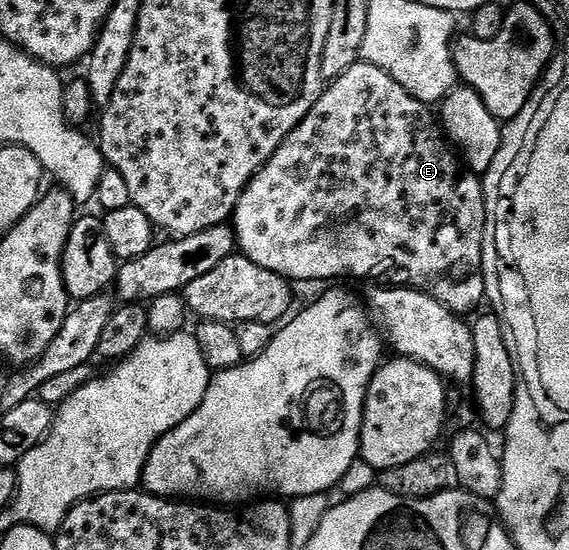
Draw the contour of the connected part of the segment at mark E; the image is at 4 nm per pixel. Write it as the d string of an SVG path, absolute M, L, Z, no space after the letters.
M367 62L356 63L351 69L347 69L347 73L343 73L343 77L332 80L322 90L317 104L311 109L311 113L307 113L307 117L303 117L301 124L283 141L283 145L279 145L279 149L275 149L275 153L267 161L267 165L263 165L263 169L259 169L259 173L245 187L245 191L239 197L237 207L233 211L231 226L234 235L237 236L237 246L240 254L246 255L251 261L255 261L255 265L259 265L263 269L271 269L271 273L282 275L283 278L290 281L296 279L382 279L382 284L391 287L412 287L414 291L422 291L424 295L431 296L435 301L439 301L447 309L454 311L458 317L469 317L478 310L476 309L480 303L486 302L485 298L485 268L487 266L487 244L485 241L485 233L487 224L485 222L485 189L482 180L474 171L470 171L464 162L459 158L456 150L451 146L448 139L445 138L438 120L435 118L426 104L421 103L415 97L411 97L411 93L407 93L407 89L403 89L403 85L399 85L399 81L395 81L383 69L379 69L375 65Z

